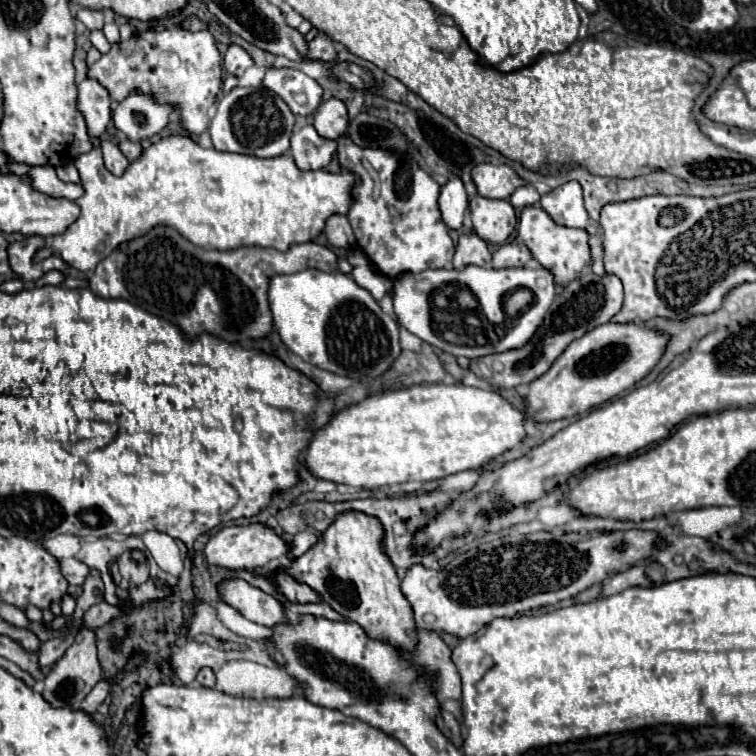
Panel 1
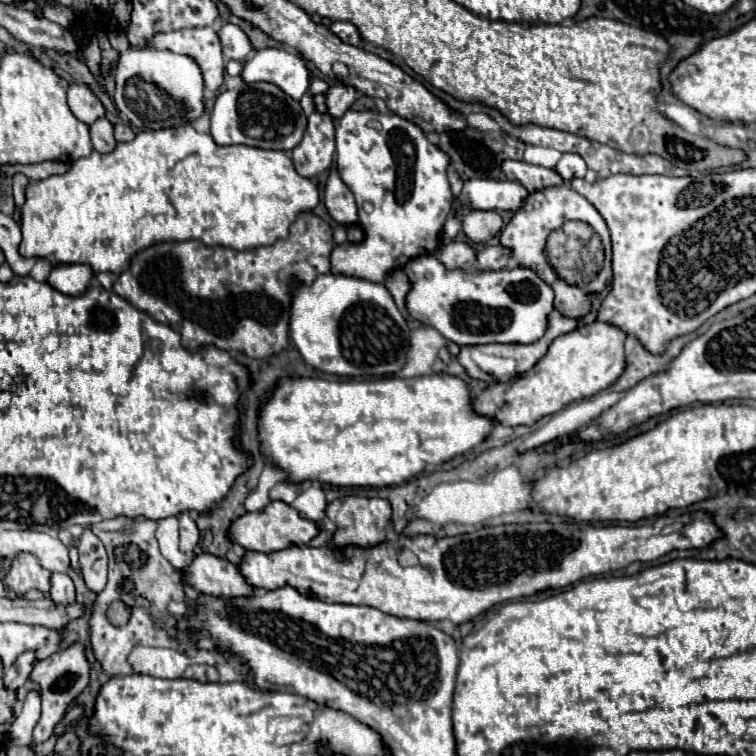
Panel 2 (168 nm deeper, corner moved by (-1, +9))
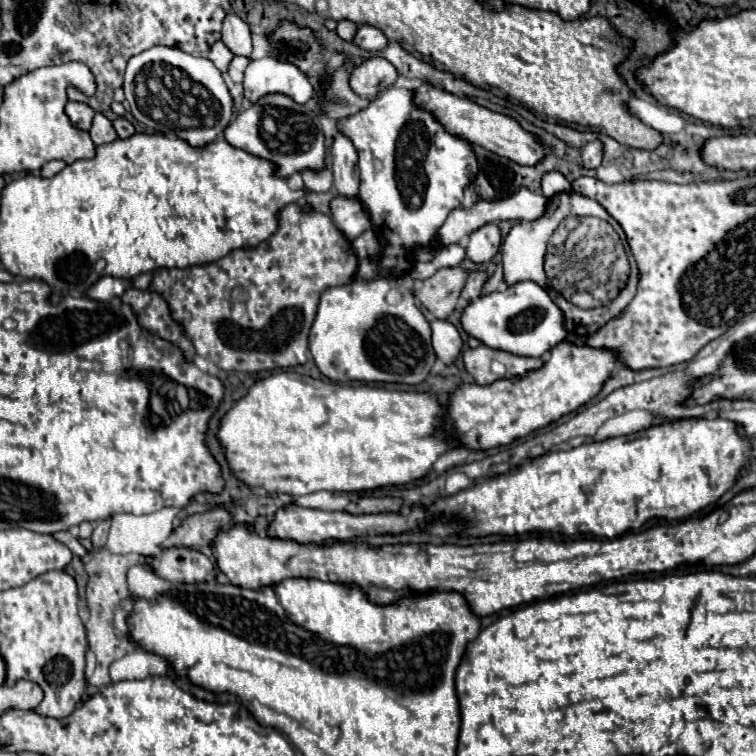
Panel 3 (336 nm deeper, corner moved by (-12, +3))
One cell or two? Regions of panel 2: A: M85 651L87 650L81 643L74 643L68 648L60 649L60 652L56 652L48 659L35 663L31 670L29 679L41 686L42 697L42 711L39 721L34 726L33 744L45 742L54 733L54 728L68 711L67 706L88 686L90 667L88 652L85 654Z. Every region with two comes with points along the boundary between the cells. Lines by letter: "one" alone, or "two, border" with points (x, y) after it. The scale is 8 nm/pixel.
A: one

